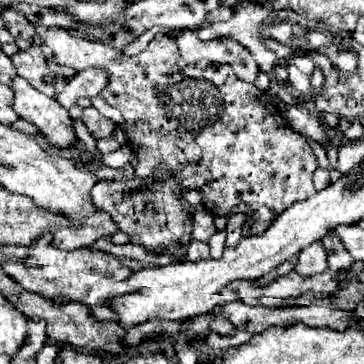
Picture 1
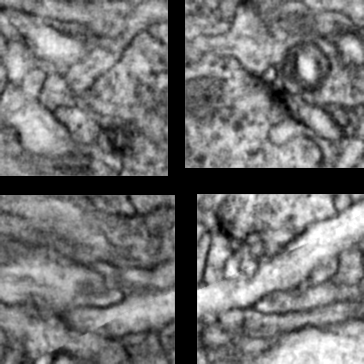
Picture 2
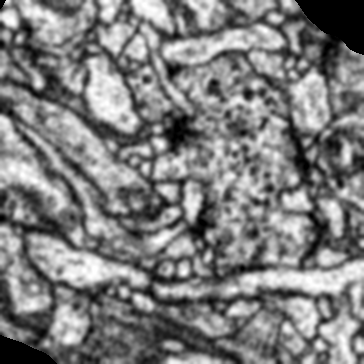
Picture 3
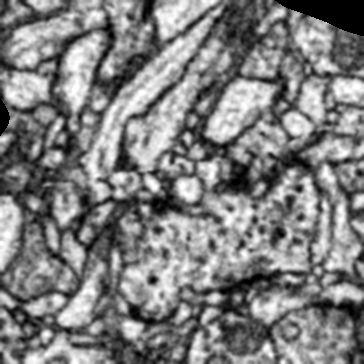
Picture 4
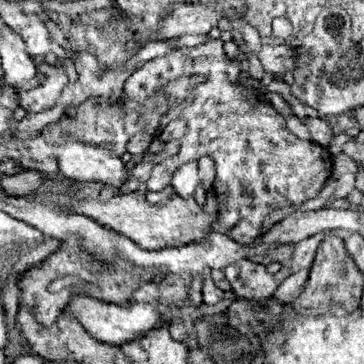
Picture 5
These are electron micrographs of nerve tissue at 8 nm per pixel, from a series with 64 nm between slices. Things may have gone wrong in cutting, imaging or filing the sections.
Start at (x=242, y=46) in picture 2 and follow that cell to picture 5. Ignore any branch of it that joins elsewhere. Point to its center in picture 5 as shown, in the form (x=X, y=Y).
(x=280, y=60)

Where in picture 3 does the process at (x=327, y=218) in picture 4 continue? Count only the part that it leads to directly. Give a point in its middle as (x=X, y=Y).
(x=272, y=66)

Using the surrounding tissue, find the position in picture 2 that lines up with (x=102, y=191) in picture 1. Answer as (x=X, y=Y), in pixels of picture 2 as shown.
(x=96, y=213)

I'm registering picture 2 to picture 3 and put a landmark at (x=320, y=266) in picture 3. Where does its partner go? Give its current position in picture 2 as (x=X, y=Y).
(x=353, y=204)

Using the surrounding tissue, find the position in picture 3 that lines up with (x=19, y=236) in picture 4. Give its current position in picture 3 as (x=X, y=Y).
(x=219, y=361)

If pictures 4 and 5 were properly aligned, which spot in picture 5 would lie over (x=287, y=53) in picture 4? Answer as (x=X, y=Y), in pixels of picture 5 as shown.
(x=17, y=138)

